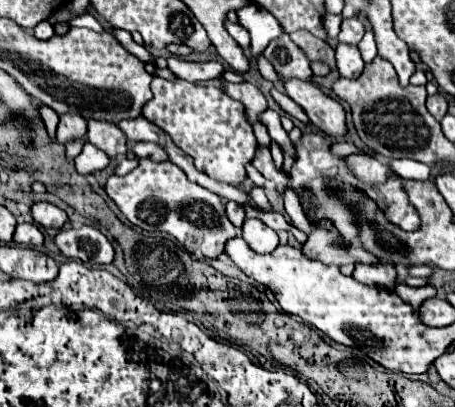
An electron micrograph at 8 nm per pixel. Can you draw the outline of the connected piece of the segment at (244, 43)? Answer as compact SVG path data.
M227 21L227 31L231 33L231 37L233 37L243 49L249 49L249 31L247 31L243 25L239 25L239 23L229 23L229 21Z

